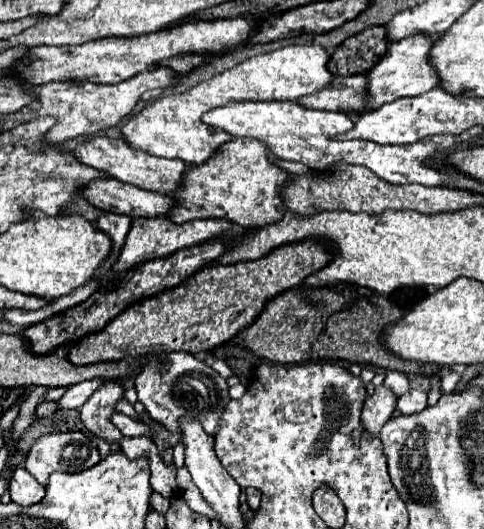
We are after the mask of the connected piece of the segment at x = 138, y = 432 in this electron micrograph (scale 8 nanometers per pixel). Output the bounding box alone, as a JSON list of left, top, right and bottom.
[111,413,153,437]

